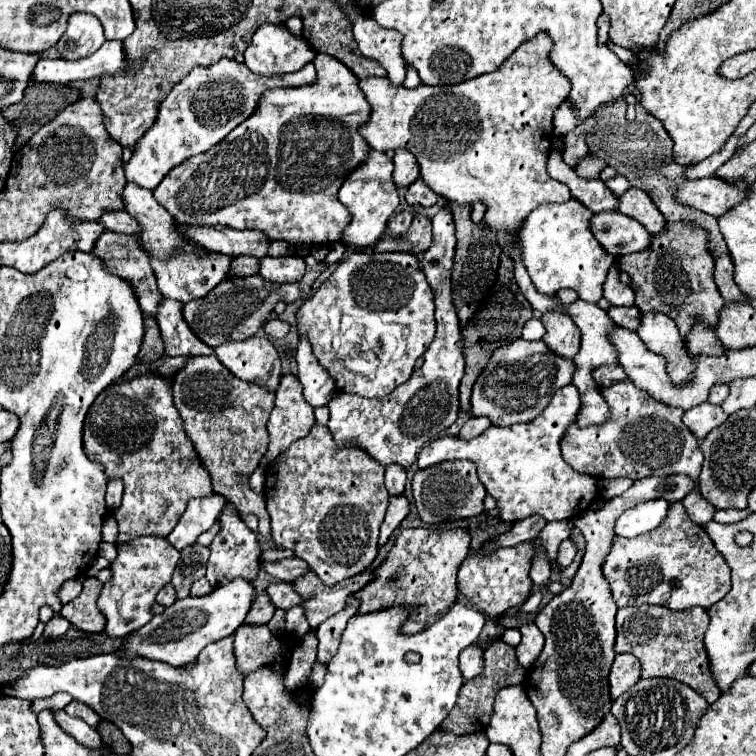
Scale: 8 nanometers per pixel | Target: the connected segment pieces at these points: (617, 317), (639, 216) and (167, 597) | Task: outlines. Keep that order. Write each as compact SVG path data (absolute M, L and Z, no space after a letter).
M610 306L606 312L608 312L610 320L616 322L618 326L622 326L622 328L636 330L636 326L640 326L640 310L636 306L632 306L632 308L616 308L616 306Z
M636 188L626 190L620 198L618 212L638 220L650 234L658 234L664 228L664 216L660 214L660 210L656 210L656 206L652 206L644 190L636 190Z
M172 584L164 586L164 588L160 590L160 594L156 596L156 602L158 602L158 604L162 604L162 606L172 606L172 604L174 604L174 600L176 600L176 592L174 592Z

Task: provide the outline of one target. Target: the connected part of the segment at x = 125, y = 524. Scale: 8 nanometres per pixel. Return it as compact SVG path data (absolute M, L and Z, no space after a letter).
M144 374L132 380L116 382L102 390L86 414L84 452L90 460L100 462L106 468L108 478L124 480L122 504L116 510L116 522L120 530L118 542L130 542L138 536L166 538L180 520L188 498L206 498L206 494L212 494L208 472L204 470L190 438L184 432L184 422L180 414L176 414L176 406L172 402L172 384L164 376Z

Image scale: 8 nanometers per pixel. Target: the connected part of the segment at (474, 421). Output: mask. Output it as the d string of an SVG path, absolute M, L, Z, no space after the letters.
M480 416L480 418L470 418L468 422L464 422L464 426L460 428L460 438L466 438L466 440L470 440L470 438L476 438L478 434L482 434L486 428L490 428L492 426L492 422L486 418L486 416Z

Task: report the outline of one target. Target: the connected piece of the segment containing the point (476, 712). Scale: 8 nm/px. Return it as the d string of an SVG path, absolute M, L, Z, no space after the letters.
M494 640L486 650L484 650L484 670L462 684L460 688L460 694L458 694L458 700L456 700L456 706L450 710L448 718L444 720L444 730L448 732L454 732L454 734L470 734L470 732L476 732L478 730L486 730L486 724L488 724L488 718L492 716L492 704L494 704L494 696L500 688L504 686L512 686L512 684L522 684L524 682L524 674L526 674L526 668L522 668L516 660L516 652L512 646L508 646L506 642L502 640Z

